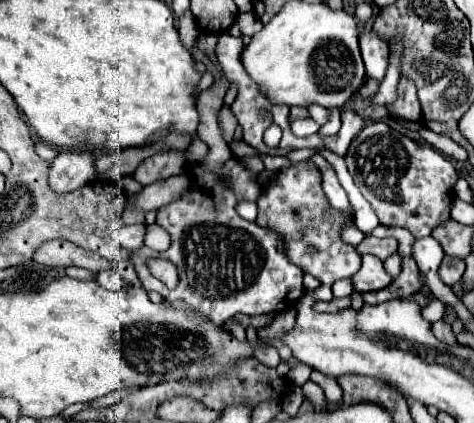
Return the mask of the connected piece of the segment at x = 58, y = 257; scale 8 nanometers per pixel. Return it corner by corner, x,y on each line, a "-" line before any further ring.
63,238
43,242
39,246
39,250
35,252
33,260
43,264
43,266
63,266
63,268
81,266
81,268
87,268
89,272
95,272
95,274
115,266
113,262
107,262
101,256
97,256
89,250
83,250
83,248
79,248
73,242
63,240

